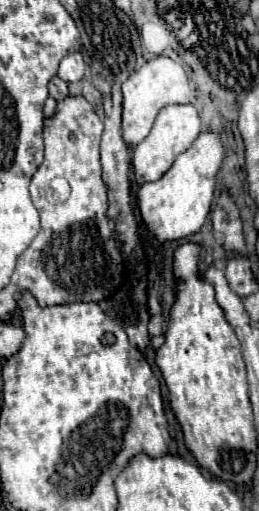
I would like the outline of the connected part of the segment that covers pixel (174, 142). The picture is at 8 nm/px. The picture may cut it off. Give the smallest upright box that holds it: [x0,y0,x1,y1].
[133,103,201,185]

